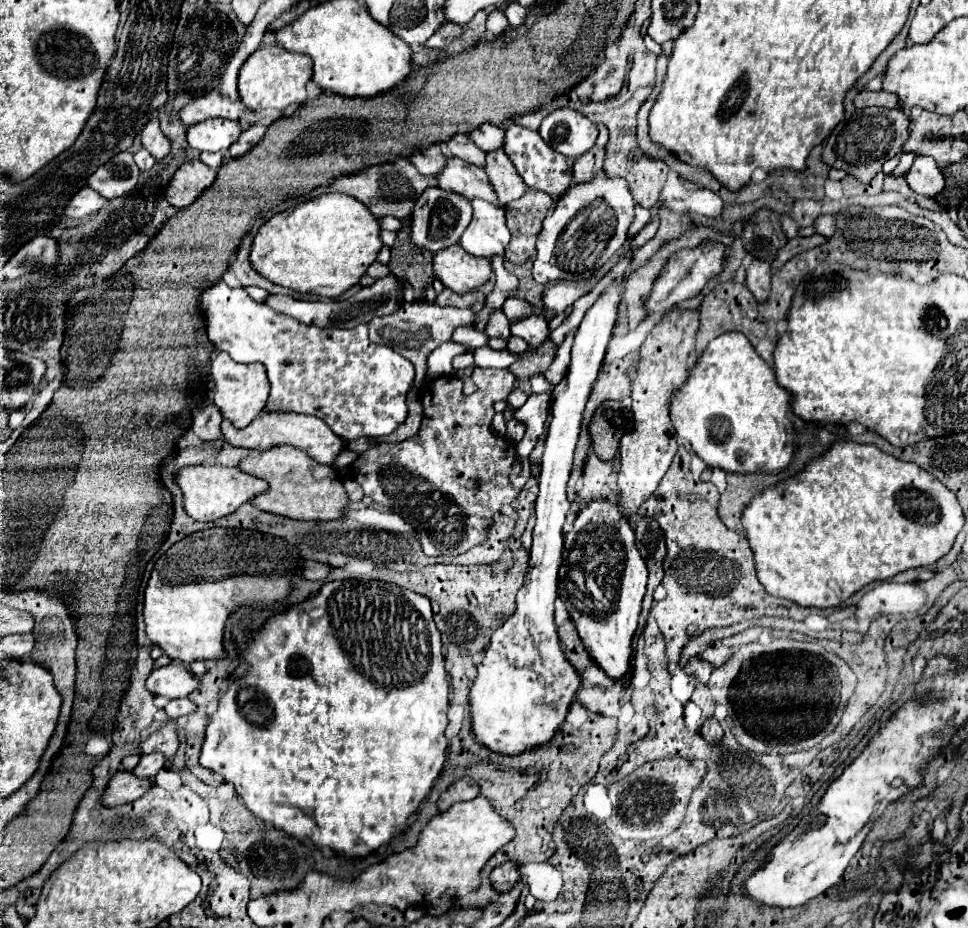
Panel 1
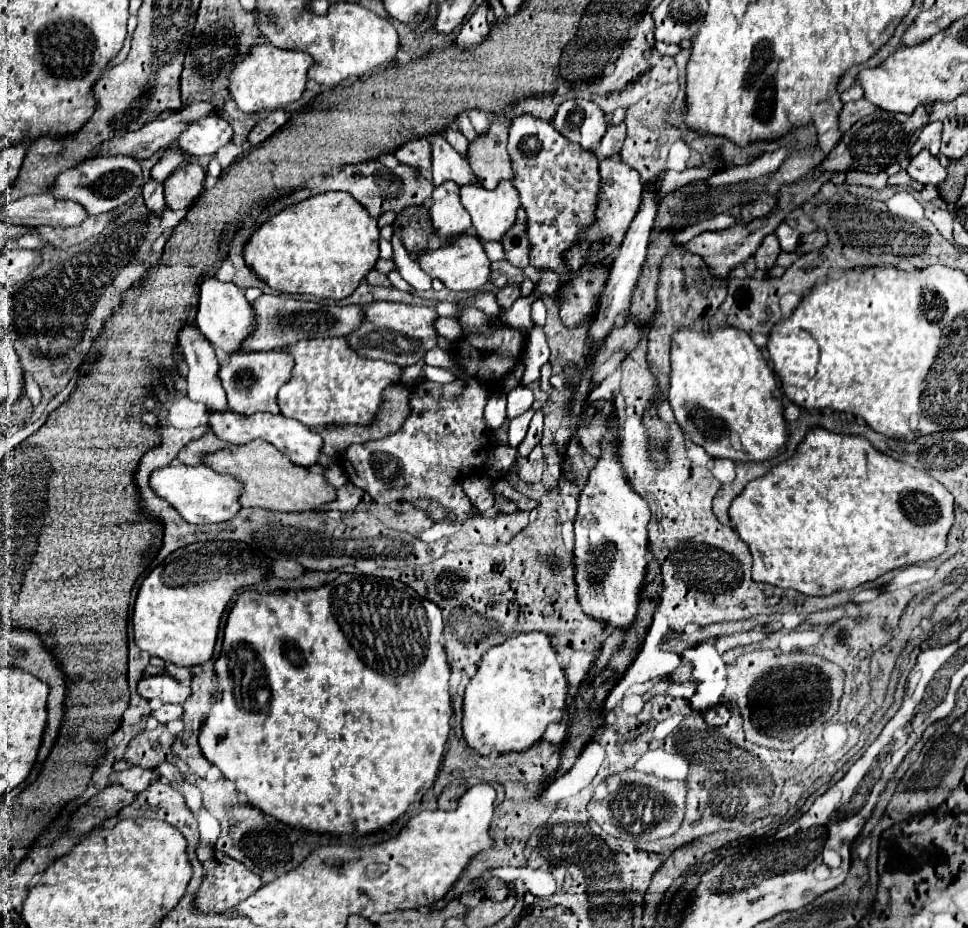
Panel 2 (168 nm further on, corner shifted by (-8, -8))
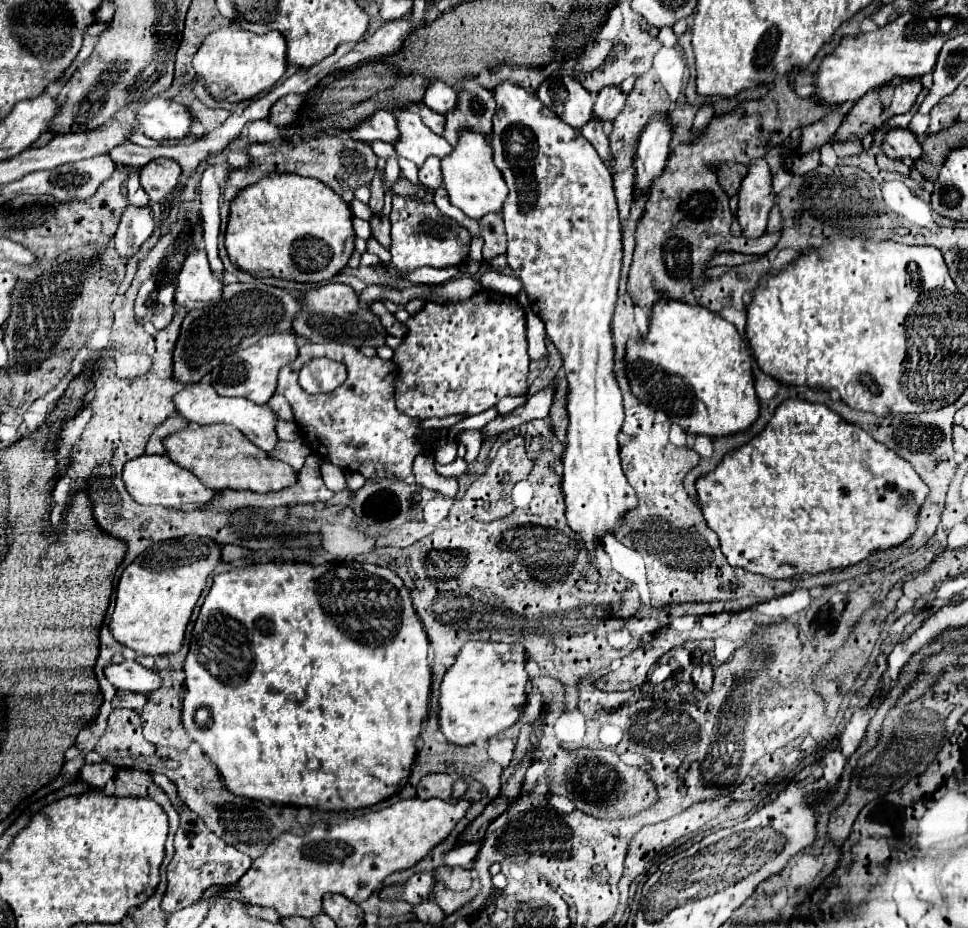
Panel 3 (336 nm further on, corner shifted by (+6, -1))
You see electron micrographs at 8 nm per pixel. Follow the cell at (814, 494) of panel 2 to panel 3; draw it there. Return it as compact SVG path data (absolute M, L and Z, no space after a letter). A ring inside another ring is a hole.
M786 400L782 406L778 406L778 410L776 410L774 418L770 420L770 424L766 426L766 430L760 436L756 436L752 442L748 442L746 446L738 448L736 452L726 454L726 458L722 460L722 464L714 472L698 478L696 490L698 490L698 504L702 508L702 514L708 522L708 526L718 534L720 548L722 548L724 556L728 558L730 566L742 568L746 572L762 574L768 578L778 578L778 580L780 578L794 578L800 574L820 574L820 572L828 572L828 570L836 570L836 568L848 568L848 566L854 566L854 564L866 560L870 554L900 546L916 532L920 508L928 496L928 486L924 484L924 480L916 474L916 470L906 460L896 456L884 444L876 442L862 428L844 422L828 406L810 404L804 400Z

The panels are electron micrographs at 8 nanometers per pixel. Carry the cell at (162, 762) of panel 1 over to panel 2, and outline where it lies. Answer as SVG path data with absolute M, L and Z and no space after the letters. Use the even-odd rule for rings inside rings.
M128 767L126 771L120 771L120 773L116 773L116 781L124 787L124 789L128 789L128 791L132 791L132 793L142 793L148 785L150 785L150 781L154 779L154 771L150 771L150 769L142 769L142 767Z

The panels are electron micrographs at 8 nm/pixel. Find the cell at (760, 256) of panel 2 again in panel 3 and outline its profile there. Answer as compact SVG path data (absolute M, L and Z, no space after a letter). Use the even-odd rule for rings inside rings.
M758 158L750 164L748 176L742 180L742 188L738 194L738 222L742 228L742 236L760 238L766 232L766 222L770 208L774 206L774 190L772 176L768 164Z

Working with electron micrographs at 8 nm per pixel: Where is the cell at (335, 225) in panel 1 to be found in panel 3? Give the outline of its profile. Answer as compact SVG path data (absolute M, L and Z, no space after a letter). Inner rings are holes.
M272 174L258 184L242 190L230 204L230 218L226 228L226 250L232 264L252 276L274 276L282 280L294 280L302 284L326 284L342 268L354 252L356 232L352 228L352 212L348 204L330 186L314 178L302 178L298 174Z

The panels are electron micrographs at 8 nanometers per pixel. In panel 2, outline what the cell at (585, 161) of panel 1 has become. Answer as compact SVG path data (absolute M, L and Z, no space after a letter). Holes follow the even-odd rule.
M624 123L610 125L608 131L606 131L606 135L604 135L604 139L600 141L598 149L594 149L596 155L598 155L598 159L612 157L614 153L618 153L620 147L622 147L622 143L624 143L624 139L626 139L626 125Z

